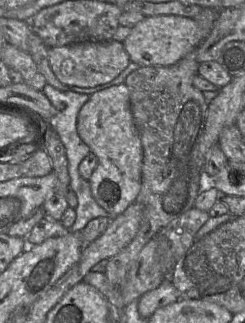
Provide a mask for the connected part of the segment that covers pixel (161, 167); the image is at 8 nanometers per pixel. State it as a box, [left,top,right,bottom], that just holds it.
[104,50,208,289]

